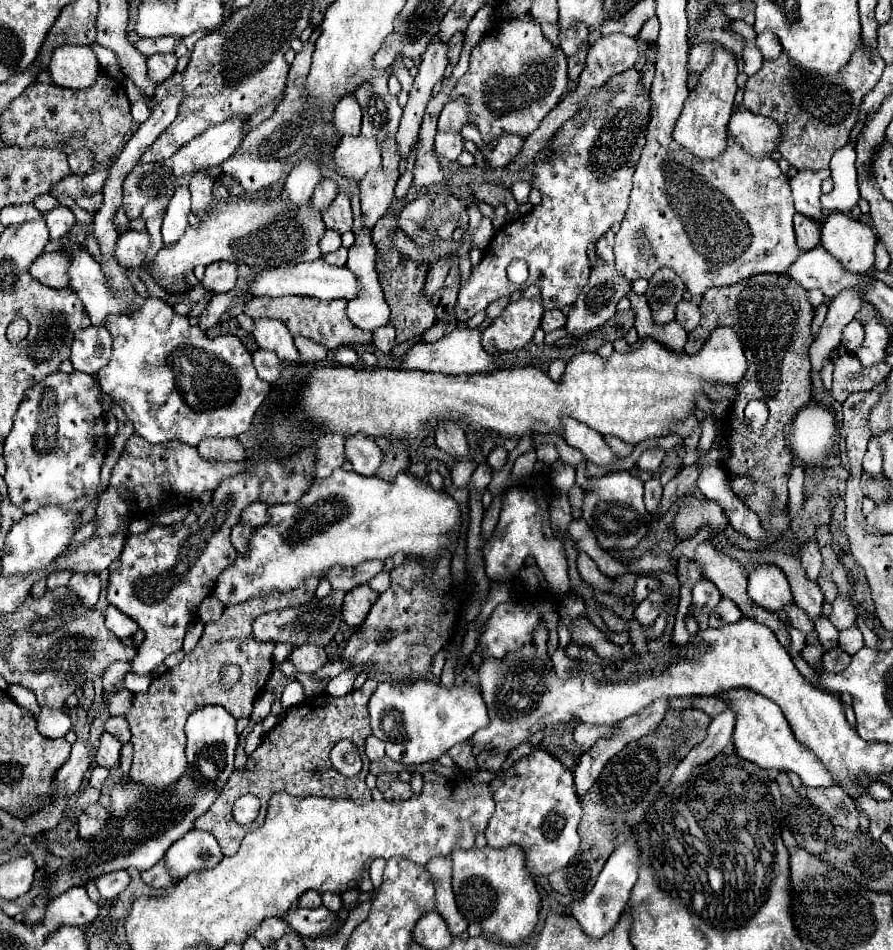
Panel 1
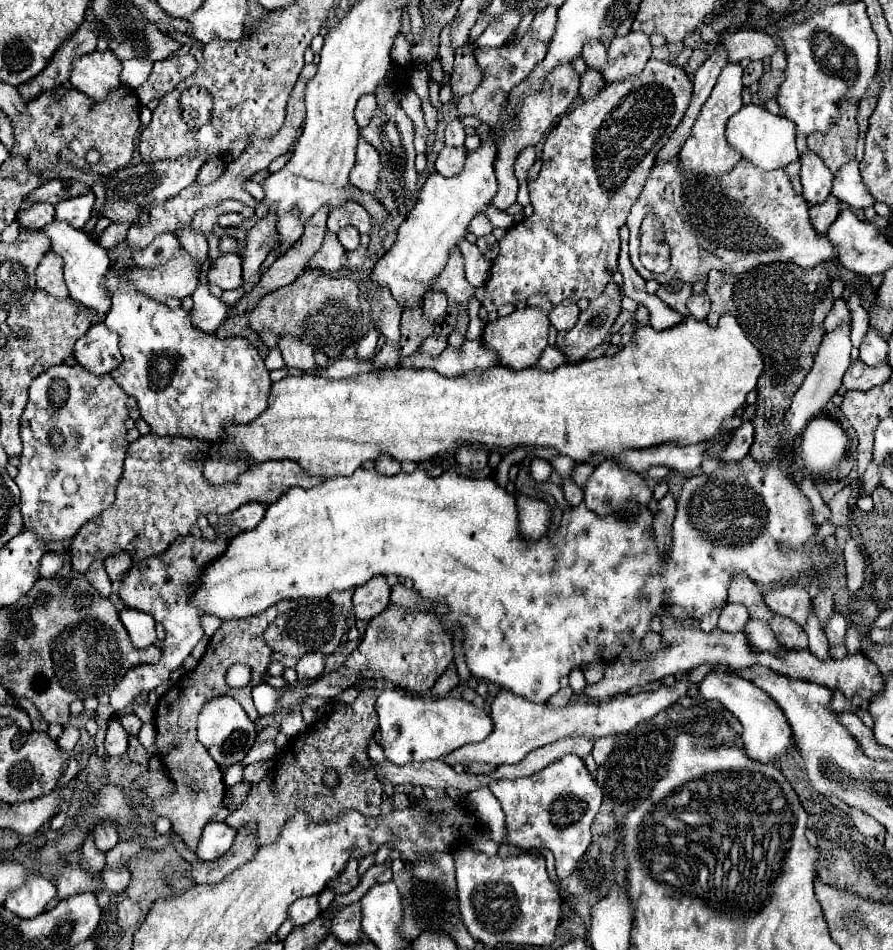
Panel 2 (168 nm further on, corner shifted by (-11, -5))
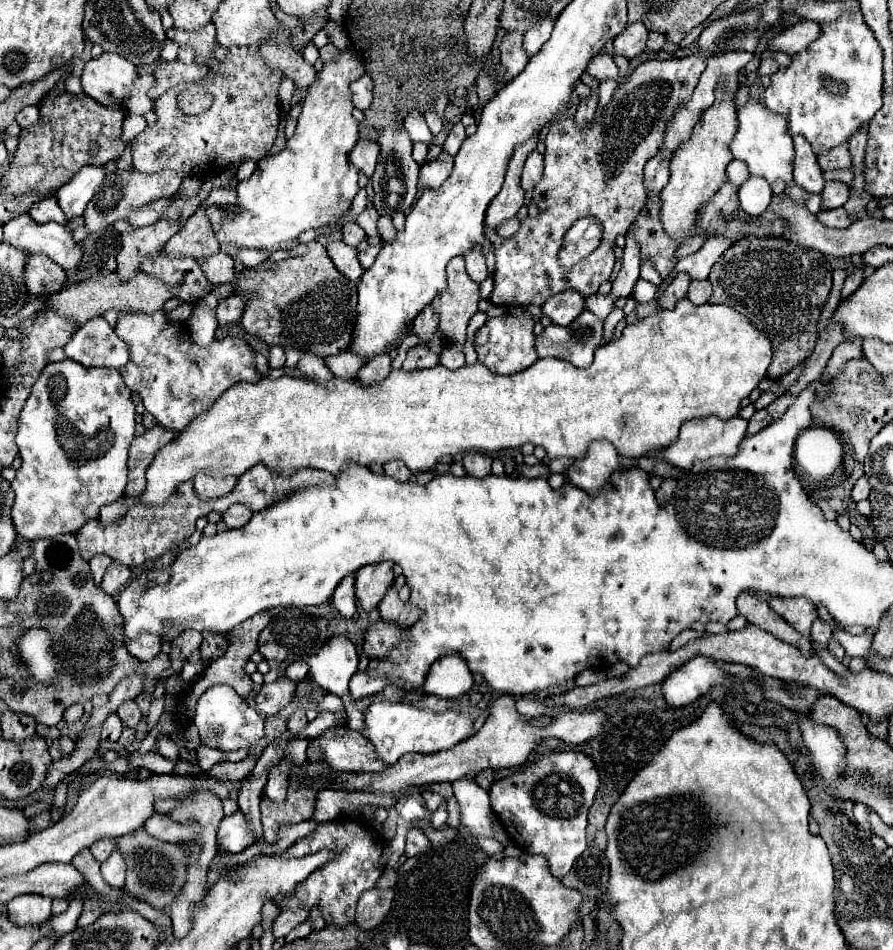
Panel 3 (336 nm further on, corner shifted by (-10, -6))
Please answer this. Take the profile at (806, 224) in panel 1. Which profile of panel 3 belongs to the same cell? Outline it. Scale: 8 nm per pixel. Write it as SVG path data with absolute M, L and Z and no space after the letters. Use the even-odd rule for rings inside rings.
M826 181L822 191L822 209L836 209L848 201L850 187L842 181Z

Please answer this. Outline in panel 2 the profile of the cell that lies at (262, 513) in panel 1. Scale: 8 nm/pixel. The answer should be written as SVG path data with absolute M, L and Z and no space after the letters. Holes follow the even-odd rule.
M249 502L231 514L231 522L233 522L233 526L237 526L241 530L253 530L263 520L265 512L267 512L267 504Z

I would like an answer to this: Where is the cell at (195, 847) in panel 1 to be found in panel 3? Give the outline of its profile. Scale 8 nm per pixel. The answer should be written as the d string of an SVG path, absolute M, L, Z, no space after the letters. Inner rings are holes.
M242 811L224 817L218 827L218 845L228 853L240 853L254 843L254 835Z

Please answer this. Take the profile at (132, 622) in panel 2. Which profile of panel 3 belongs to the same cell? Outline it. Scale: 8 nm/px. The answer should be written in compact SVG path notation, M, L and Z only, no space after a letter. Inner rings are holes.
M142 633L142 637L136 637L134 641L126 641L126 649L130 655L134 655L140 661L150 661L160 653L162 639L154 637L150 633Z

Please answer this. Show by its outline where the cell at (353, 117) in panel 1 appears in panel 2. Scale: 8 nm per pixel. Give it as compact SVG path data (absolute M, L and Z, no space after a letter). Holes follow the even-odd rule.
M367 94L367 96L361 96L359 102L357 102L357 108L355 108L355 122L359 128L365 128L375 112L377 104L375 104L375 94Z

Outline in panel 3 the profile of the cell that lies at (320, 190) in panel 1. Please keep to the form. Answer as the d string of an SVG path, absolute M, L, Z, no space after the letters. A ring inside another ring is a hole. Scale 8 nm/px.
M230 295L224 301L220 301L218 307L216 307L216 319L218 319L218 323L224 325L224 323L238 321L242 317L244 303L246 303L246 299L240 297L240 295Z

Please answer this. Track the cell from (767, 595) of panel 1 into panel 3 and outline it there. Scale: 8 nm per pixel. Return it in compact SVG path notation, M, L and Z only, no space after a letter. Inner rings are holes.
M772 597L770 607L784 617L798 633L810 637L812 621L818 617L816 607L804 597Z

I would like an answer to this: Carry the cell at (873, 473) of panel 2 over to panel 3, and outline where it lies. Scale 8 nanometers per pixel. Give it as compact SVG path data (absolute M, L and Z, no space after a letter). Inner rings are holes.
M860 477L860 479L854 483L854 487L852 487L852 499L854 499L854 501L868 499L870 491L872 491L872 487L870 487L868 479L866 479L866 477Z

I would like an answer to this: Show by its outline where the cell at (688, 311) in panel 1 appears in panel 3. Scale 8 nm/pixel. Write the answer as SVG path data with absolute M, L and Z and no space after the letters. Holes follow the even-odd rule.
M708 279L704 281L692 281L690 289L688 289L688 297L690 301L694 301L694 305L702 305L710 299L712 295L712 283Z

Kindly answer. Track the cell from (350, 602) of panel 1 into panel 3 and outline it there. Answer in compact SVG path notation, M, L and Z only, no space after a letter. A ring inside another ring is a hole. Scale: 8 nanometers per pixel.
M392 561L386 563L374 563L364 565L356 571L356 599L366 611L372 611L378 607L382 597L388 591L388 585L394 581L392 573Z

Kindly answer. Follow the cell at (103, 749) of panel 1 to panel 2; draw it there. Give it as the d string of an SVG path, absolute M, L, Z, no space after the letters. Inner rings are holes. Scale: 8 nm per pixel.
M111 718L107 736L105 736L105 754L107 756L123 756L127 752L127 732L117 722L117 718Z

